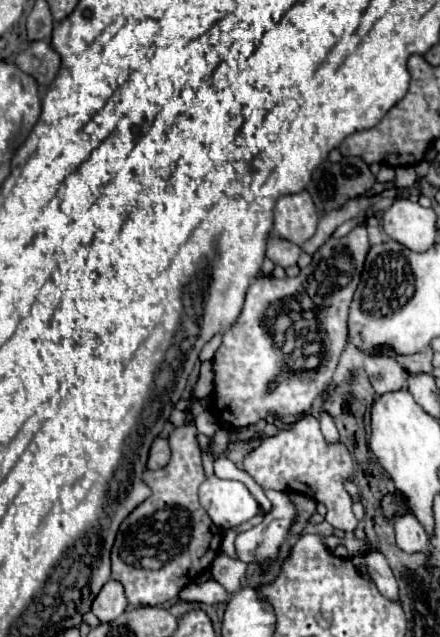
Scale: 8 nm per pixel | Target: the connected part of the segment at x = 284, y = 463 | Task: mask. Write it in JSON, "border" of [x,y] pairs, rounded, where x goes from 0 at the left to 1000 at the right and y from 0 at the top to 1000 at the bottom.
{"border":[[[689,653],[670,669],[639,675],[625,684],[598,688],[584,706],[557,719],[557,741],[570,744],[584,760],[620,769],[666,769],[702,779],[743,797],[743,819],[780,835],[802,835],[816,816],[802,810],[798,782],[784,769],[784,757],[802,754],[802,716],[784,697],[748,697],[725,672],[725,659]]]}

